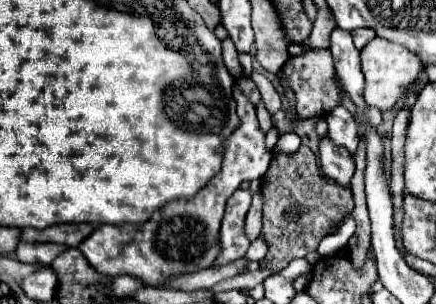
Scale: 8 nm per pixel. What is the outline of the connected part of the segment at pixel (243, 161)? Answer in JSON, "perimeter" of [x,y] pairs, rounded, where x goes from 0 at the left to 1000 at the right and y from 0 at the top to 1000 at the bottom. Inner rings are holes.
{"perimeter":[[[541,276],[534,283],[532,319],[541,332],[550,411],[514,470],[505,569],[491,576],[482,602],[472,602],[472,615],[463,615],[463,628],[445,641],[445,655],[427,655],[427,668],[408,668],[408,655],[399,655],[399,668],[385,668],[381,681],[353,694],[353,707],[335,734],[326,734],[326,747],[225,740],[216,766],[197,780],[179,813],[225,898],[248,898],[252,911],[307,905],[339,944],[372,944],[372,931],[381,931],[381,918],[394,918],[399,905],[427,905],[486,878],[505,826],[500,760],[523,648],[550,615],[555,595],[601,589],[624,523],[624,503],[606,477],[606,438],[596,431],[583,345]]]}

